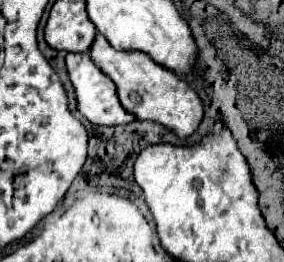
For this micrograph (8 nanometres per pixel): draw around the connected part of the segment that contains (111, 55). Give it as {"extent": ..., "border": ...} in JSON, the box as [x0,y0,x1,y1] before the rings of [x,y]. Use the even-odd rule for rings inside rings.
{"extent":[88,34,204,140],"border":[[[102,34],[96,36],[88,54],[100,66],[100,70],[114,80],[122,106],[128,112],[132,112],[138,120],[158,122],[158,124],[170,128],[182,140],[196,132],[196,128],[200,126],[200,122],[204,118],[204,104],[202,104],[200,96],[186,84],[186,80],[176,78],[174,72],[158,66],[142,52],[114,50]]]}

